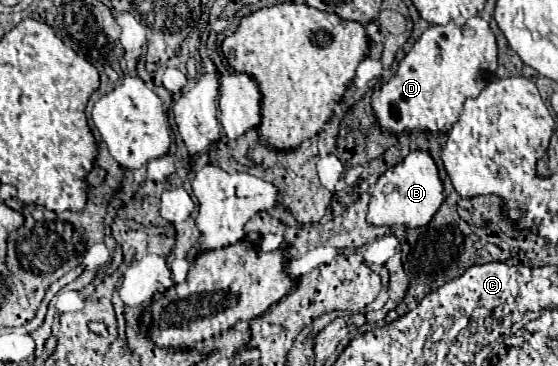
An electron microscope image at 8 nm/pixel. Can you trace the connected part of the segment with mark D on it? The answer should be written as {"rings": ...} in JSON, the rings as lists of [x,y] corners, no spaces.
{"rings":[[[472,16],[466,24],[456,26],[454,22],[446,26],[430,26],[412,46],[412,50],[400,62],[396,74],[380,88],[380,92],[372,94],[372,108],[376,120],[382,130],[400,134],[404,130],[428,130],[428,132],[442,132],[456,122],[466,98],[474,98],[484,90],[484,86],[494,78],[496,72],[496,38],[490,30],[488,22],[482,16]]]}

